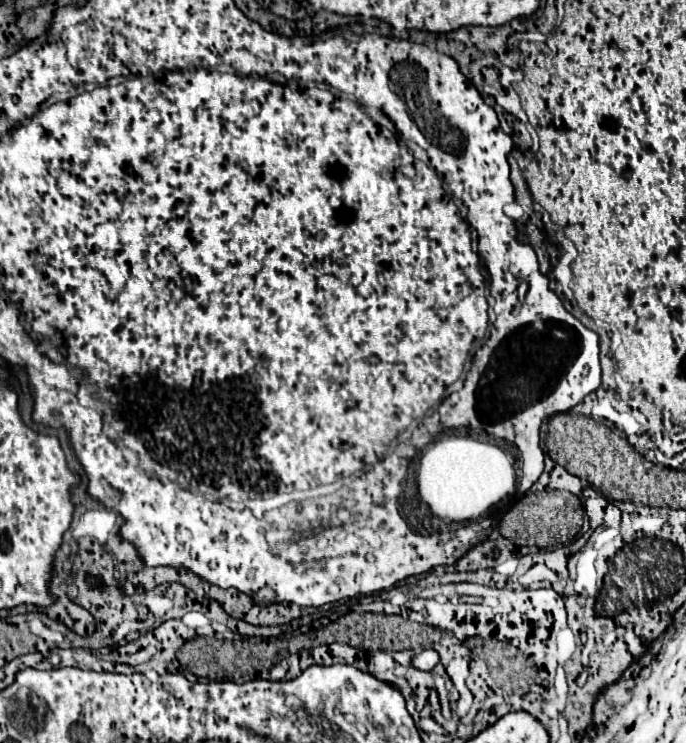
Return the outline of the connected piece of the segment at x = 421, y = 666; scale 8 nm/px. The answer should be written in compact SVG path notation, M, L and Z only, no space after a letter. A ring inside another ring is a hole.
M433 649L421 651L419 655L415 655L415 657L411 659L413 667L419 669L419 671L431 671L431 669L437 665L437 661L439 661L439 655L437 655L437 651L433 651Z

